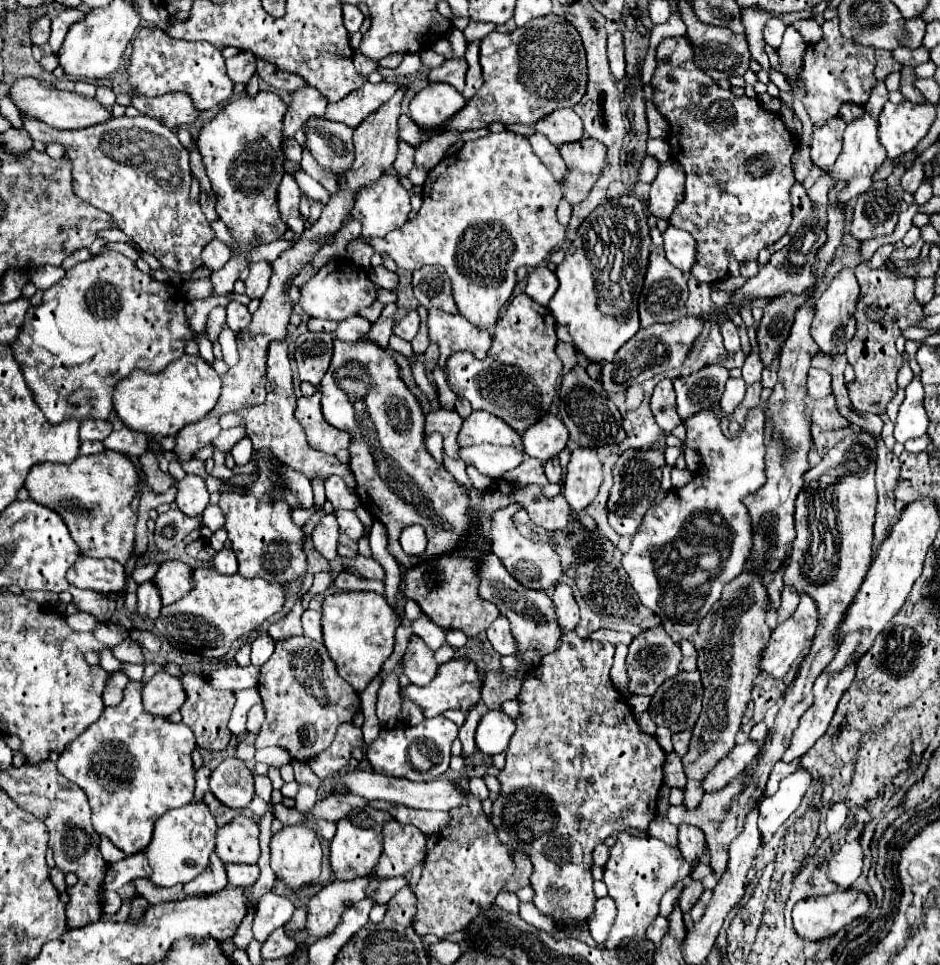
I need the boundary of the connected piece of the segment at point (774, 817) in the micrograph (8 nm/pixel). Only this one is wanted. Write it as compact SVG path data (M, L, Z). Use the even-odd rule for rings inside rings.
M796 770L780 782L780 788L774 796L768 796L760 802L760 834L762 840L770 840L772 834L788 820L788 816L798 808L802 796L810 786L810 772Z

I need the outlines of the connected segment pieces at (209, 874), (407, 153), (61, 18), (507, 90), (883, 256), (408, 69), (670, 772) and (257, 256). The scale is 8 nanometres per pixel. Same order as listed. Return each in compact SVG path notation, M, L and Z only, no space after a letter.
M212 854L210 862L208 862L208 866L206 866L206 870L204 870L204 874L198 874L196 880L186 882L186 884L184 884L184 892L186 892L188 896L212 894L212 892L222 890L226 884L228 884L228 880L226 880L224 864L222 864L222 860L220 860L216 854Z
M400 142L398 144L398 156L394 160L394 170L400 176L408 176L412 166L414 166L414 148L406 142Z
M66 8L62 10L54 20L52 20L52 36L50 36L50 46L54 52L60 50L62 42L64 42L64 36L68 32L68 28L78 22L80 18L84 18L84 12L78 10L78 8Z
M548 14L532 20L532 28L516 28L510 34L490 32L480 42L480 66L484 86L474 94L474 98L452 118L450 128L476 130L486 128L492 122L502 124L536 124L540 118L556 108L572 108L580 102L586 92L586 54L576 28L562 16Z
M892 244L880 246L880 248L874 252L874 256L870 258L870 268L884 268L884 264L886 264L886 260L890 258L892 252L894 252L894 246L892 246Z
M408 53L396 69L387 69L379 65L377 71L380 72L385 79L388 79L412 74L418 71L421 65L419 53Z
M670 752L666 756L666 764L664 764L664 782L670 788L684 788L686 786L686 774L682 770L682 762L678 760L678 756L674 752Z
M276 240L276 242L272 242L272 244L262 244L260 248L256 248L256 250L252 250L252 252L248 252L246 256L248 256L248 264L254 264L254 262L260 262L260 260L266 260L266 262L272 262L274 258L278 258L278 254L280 252L284 252L286 248L290 248L292 246L292 242L288 242L288 240Z

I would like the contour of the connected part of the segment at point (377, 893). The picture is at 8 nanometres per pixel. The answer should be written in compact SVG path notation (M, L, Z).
M372 876L372 886L368 888L368 898L372 898L376 904L388 904L388 900L406 886L406 878L376 878Z

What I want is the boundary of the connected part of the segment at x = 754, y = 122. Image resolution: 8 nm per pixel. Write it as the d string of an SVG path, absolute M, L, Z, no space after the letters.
M676 36L676 38L664 38L658 48L656 48L656 70L652 74L652 80L650 80L652 88L654 88L654 96L652 96L652 102L654 106L658 108L658 112L666 118L668 126L670 126L670 132L666 136L670 148L672 148L672 156L674 160L680 162L680 166L684 168L686 172L686 194L684 194L684 200L676 206L676 210L672 212L670 216L670 224L676 226L676 228L684 228L688 230L694 240L696 240L696 248L698 248L698 254L696 254L696 264L692 266L692 276L700 282L706 282L706 284L712 284L716 280L722 280L728 272L728 252L738 260L738 262L744 262L744 260L756 260L758 258L758 252L770 244L774 244L778 238L782 238L788 230L788 224L792 220L792 202L790 202L790 188L794 184L794 172L792 172L792 154L796 150L796 140L792 138L792 134L786 130L782 118L774 112L768 112L764 110L758 100L754 98L748 98L748 96L734 96L732 90L722 90L712 78L708 78L694 62L692 58L692 42L688 42L686 36Z

